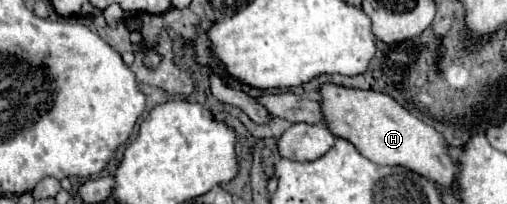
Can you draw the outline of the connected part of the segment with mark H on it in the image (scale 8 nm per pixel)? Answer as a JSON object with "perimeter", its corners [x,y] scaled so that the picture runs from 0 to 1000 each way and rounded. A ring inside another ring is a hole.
{"perimeter":[[[639,407],[631,436],[635,564],[643,574],[643,623],[659,672],[690,691],[718,770],[742,809],[793,809],[840,877],[884,917],[903,848],[903,799],[888,770],[876,672],[821,583],[805,534],[797,534],[781,485],[746,446],[686,436],[659,407]]]}

